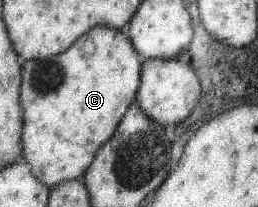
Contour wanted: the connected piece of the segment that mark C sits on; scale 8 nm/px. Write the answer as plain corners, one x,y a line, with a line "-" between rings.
94,26
88,32
84,32
80,38
76,38
76,42
64,50
62,54
56,54
52,58
44,58
44,60
24,60
22,64
22,82
20,82
18,104
21,108
22,126
20,131
21,156
29,164
32,174
48,188
65,180
82,178
85,170
92,162
95,152
99,146
104,144
116,132
115,128
120,122
124,111
132,100
135,100
135,94
139,87
140,76
140,55
130,42
129,36
125,36
120,29
110,28
107,26

